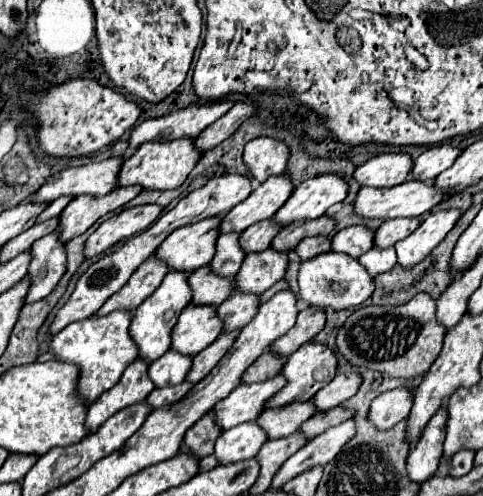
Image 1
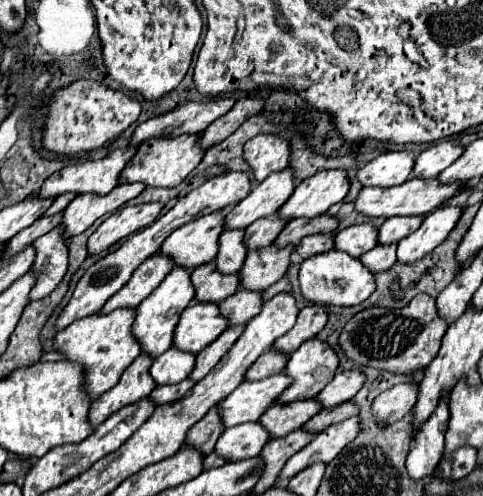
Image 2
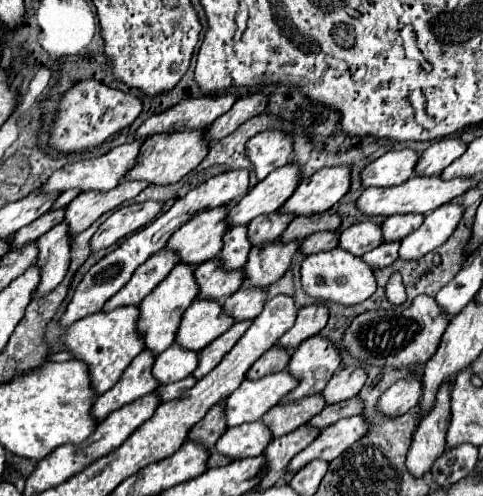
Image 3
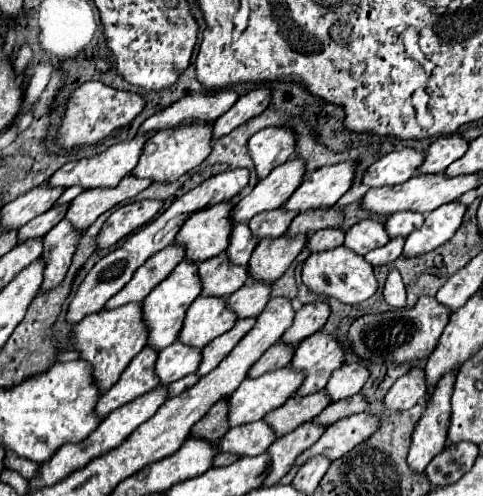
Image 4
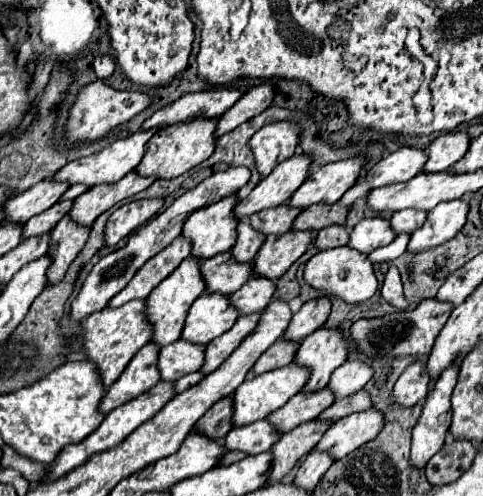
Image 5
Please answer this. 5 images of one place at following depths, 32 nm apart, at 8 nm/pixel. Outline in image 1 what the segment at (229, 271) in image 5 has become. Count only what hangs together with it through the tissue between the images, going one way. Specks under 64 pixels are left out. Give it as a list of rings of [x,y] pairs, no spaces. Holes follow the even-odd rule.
[[[202,266],[194,270],[188,282],[194,292],[192,296],[194,304],[222,304],[236,290],[234,278],[224,278],[214,274],[210,266]]]

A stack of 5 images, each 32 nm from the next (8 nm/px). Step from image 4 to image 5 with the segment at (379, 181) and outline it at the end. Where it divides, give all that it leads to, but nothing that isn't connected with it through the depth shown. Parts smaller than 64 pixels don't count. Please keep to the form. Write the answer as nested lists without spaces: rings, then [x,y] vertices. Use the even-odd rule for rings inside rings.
[[[400,148],[392,152],[390,156],[382,158],[376,162],[368,174],[366,180],[370,182],[372,188],[376,186],[388,186],[388,184],[398,184],[398,182],[408,182],[410,178],[418,176],[424,170],[428,156],[420,148]]]

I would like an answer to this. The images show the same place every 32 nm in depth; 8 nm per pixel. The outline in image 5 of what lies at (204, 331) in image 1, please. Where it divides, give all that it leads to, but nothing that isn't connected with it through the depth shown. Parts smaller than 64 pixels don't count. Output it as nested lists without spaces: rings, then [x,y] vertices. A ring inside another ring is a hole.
[[[204,292],[186,316],[182,338],[196,344],[208,344],[224,334],[224,330],[230,330],[238,316],[240,312],[232,306],[228,296]]]

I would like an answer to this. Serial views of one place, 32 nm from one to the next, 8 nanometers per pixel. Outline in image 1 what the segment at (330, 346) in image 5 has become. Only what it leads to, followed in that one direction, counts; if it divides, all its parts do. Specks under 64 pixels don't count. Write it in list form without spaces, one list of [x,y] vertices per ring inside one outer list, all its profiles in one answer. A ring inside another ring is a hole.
[[[312,340],[300,346],[288,356],[282,368],[282,376],[286,376],[288,384],[274,396],[274,400],[266,404],[266,408],[310,400],[334,378],[336,364],[338,360],[326,344]]]

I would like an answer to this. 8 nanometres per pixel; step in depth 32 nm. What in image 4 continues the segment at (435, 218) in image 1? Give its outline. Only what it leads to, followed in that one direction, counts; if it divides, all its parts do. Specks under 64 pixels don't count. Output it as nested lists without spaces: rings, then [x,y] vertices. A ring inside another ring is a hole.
[[[460,200],[442,204],[436,210],[428,212],[424,226],[406,238],[404,256],[420,256],[448,242],[460,228],[464,214],[466,206]]]

